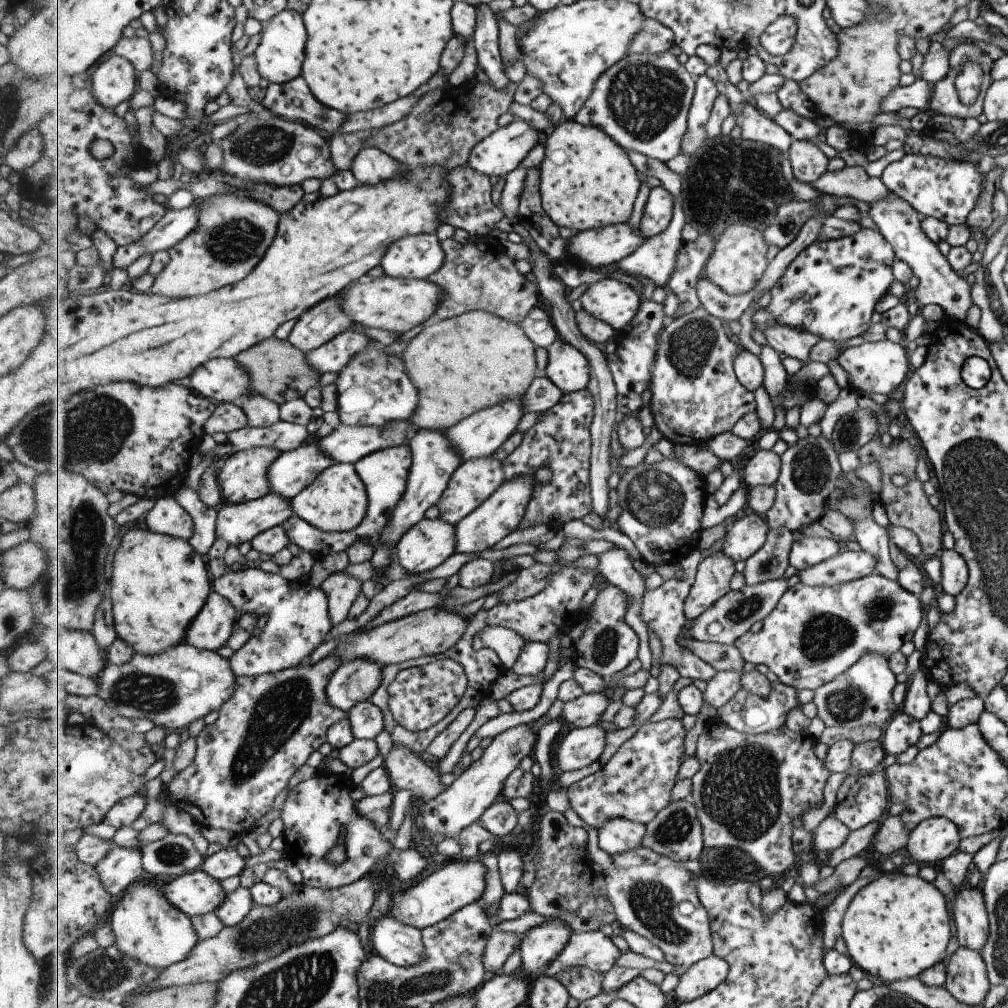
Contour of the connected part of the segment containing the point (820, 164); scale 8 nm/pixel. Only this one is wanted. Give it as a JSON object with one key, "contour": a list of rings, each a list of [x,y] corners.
{"contour":[[[794,141],[787,156],[792,162],[796,180],[801,182],[813,184],[815,180],[817,180],[826,171],[825,166],[827,164],[828,158],[821,153],[821,150],[819,150],[815,144],[811,144],[811,142]]]}

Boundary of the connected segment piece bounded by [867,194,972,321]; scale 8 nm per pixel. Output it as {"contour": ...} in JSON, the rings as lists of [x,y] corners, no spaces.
{"contour":[[[893,194],[871,205],[867,216],[877,225],[878,233],[891,245],[894,256],[902,260],[911,274],[917,277],[918,285],[911,291],[912,299],[920,307],[925,304],[937,304],[948,319],[963,321],[972,304],[970,285],[947,264],[936,244],[933,244],[921,230],[918,212]]]}

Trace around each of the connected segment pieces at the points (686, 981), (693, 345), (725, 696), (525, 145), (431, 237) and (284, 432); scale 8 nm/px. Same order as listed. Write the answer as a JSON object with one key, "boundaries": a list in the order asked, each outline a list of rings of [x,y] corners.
{"boundaries":[[[[715,954],[700,960],[679,976],[679,984],[675,988],[678,1003],[686,1003],[705,996],[708,992],[714,991],[730,974],[730,962]]],[[[701,305],[689,314],[668,321],[662,334],[650,380],[652,402],[649,406],[658,430],[674,446],[707,444],[717,435],[732,431],[739,420],[757,410],[755,394],[738,379],[735,372],[735,359],[741,351],[727,336],[723,322]]],[[[718,671],[717,676],[707,683],[704,701],[720,709],[734,699],[742,689],[742,674],[735,671]]],[[[515,118],[506,127],[499,127],[497,132],[481,141],[470,154],[468,164],[480,173],[489,176],[507,176],[511,171],[518,169],[521,162],[529,156],[529,152],[545,140],[544,131],[533,128],[525,120]]],[[[421,233],[398,240],[389,247],[381,266],[398,279],[426,279],[443,268],[446,252],[435,233]]],[[[281,418],[270,427],[243,427],[241,430],[233,431],[227,435],[227,440],[236,452],[255,447],[275,447],[283,452],[303,446],[310,435],[304,426]]]]}

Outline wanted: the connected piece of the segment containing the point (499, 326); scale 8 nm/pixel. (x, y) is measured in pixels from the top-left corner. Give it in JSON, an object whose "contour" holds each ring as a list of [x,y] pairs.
{"contour":[[[469,311],[448,319],[433,320],[407,344],[401,356],[411,380],[420,392],[420,402],[410,420],[415,428],[445,431],[462,420],[494,407],[507,399],[525,396],[534,383],[537,370],[535,343],[521,325],[487,311]]]}

